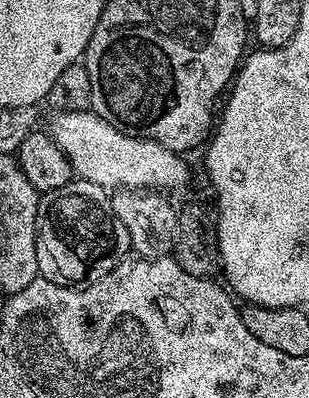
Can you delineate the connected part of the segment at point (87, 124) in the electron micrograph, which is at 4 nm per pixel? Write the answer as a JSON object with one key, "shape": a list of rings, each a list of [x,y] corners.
{"shape":[[[62,110],[52,115],[47,133],[58,148],[65,153],[69,167],[73,169],[78,179],[90,182],[96,186],[104,186],[106,191],[113,192],[116,186],[126,186],[129,192],[170,192],[176,186],[181,186],[189,178],[189,170],[180,153],[169,150],[163,144],[151,141],[150,138],[135,138],[116,130],[107,120],[89,110]]]}

